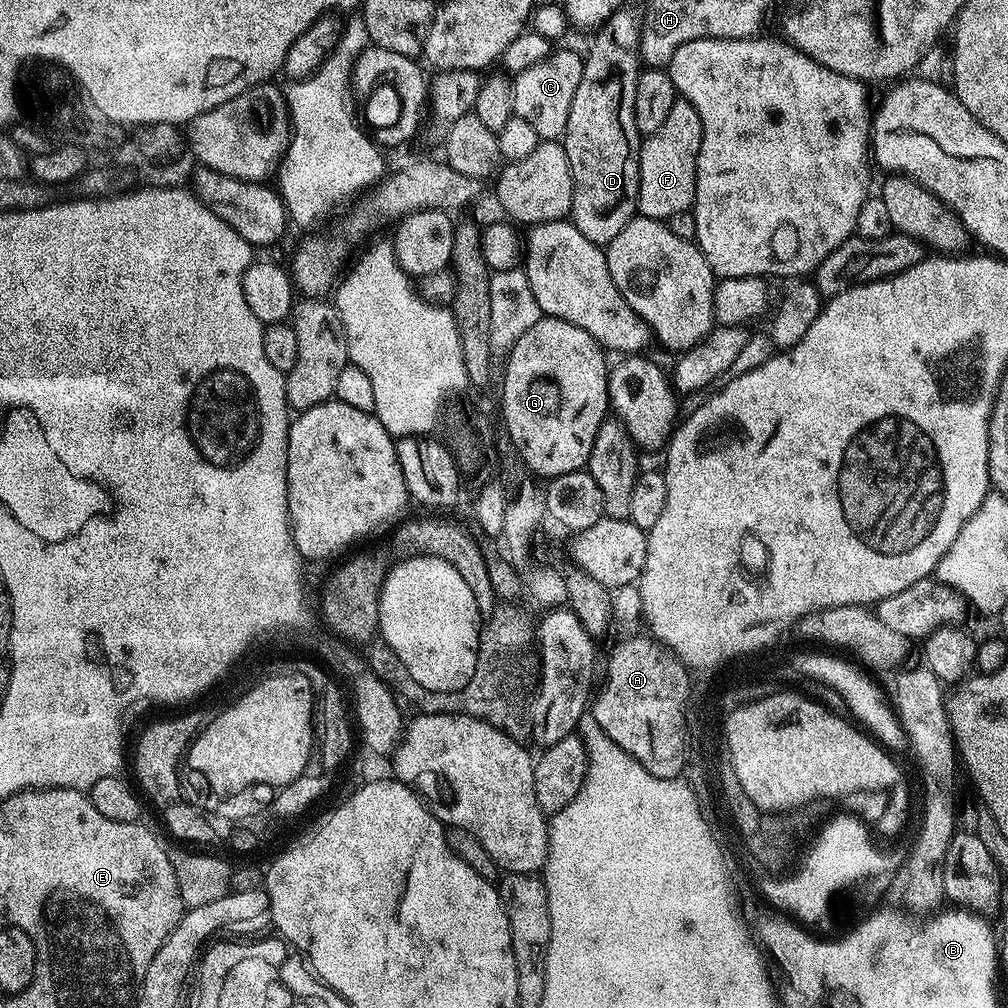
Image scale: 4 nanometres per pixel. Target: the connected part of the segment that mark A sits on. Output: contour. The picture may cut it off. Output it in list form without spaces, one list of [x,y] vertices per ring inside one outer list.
[[[623,639],[608,660],[608,678],[592,704],[593,720],[622,750],[650,774],[670,776],[682,760],[682,704],[686,698],[684,672],[660,648]]]

